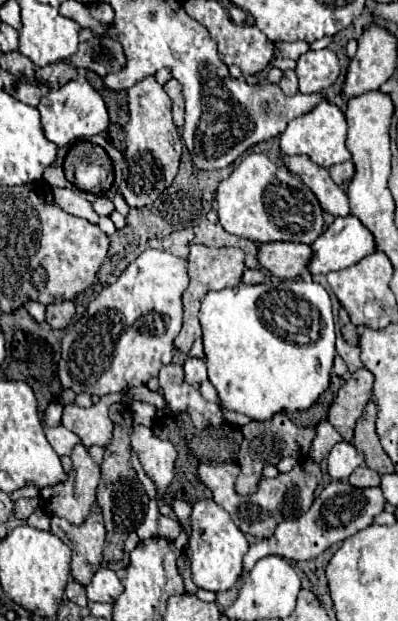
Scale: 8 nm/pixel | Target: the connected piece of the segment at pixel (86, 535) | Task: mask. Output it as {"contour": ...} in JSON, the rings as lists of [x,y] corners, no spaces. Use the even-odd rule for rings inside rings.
{"contour":[[[94,504],[88,518],[80,526],[68,524],[60,516],[52,516],[52,530],[60,532],[60,534],[64,532],[64,536],[72,548],[70,574],[76,582],[86,586],[102,564],[106,530],[104,530],[100,508]]]}

